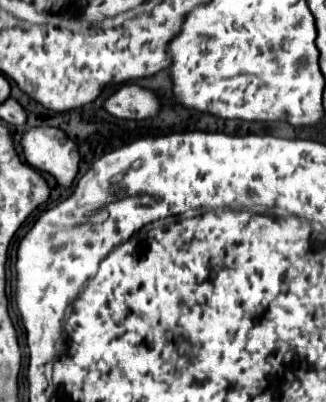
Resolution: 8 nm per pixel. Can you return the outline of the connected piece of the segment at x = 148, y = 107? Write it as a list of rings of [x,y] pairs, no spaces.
[[[124,84],[102,102],[104,110],[116,118],[144,120],[158,114],[158,100],[154,92],[140,88],[138,84]]]

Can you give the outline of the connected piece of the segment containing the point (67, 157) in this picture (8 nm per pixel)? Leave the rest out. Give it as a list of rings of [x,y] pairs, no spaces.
[[[28,128],[22,132],[20,146],[24,150],[26,162],[32,168],[52,174],[58,184],[70,188],[78,174],[80,154],[76,144],[60,128]]]

